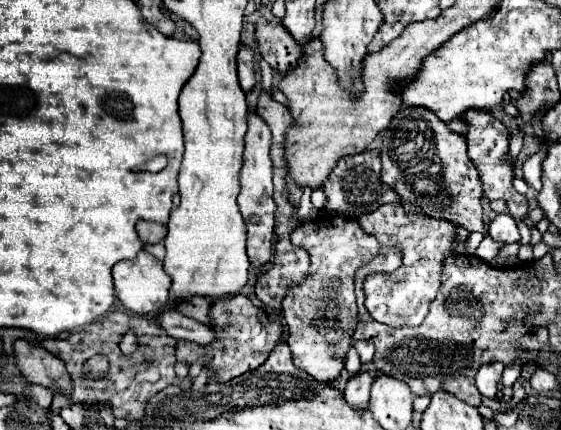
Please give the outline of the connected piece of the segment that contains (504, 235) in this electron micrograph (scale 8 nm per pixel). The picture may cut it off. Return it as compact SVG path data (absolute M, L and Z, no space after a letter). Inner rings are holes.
M500 213L494 217L494 221L488 227L488 235L502 243L518 243L520 241L516 221L508 213Z

